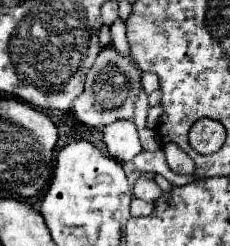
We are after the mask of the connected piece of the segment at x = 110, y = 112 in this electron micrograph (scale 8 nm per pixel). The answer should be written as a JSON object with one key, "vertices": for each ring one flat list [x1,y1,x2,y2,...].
{"vertices":[[107,46,99,52,97,62,87,74,83,94,73,102,75,118,93,128,103,128,115,120,129,120,133,118,133,102,141,92,141,72,133,66,131,58,121,58,113,46]]}

